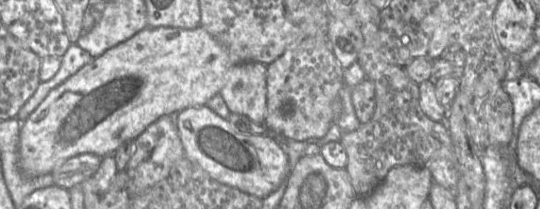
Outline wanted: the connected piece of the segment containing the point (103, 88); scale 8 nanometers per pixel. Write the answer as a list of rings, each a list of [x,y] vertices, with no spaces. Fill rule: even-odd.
[[[201,26],[195,29],[146,28],[93,59],[76,74],[52,89],[21,123],[20,169],[28,177],[37,177],[51,174],[62,162],[77,155],[113,155],[124,142],[135,140],[162,116],[178,114],[190,107],[205,106],[222,90],[231,66],[227,51]]]

